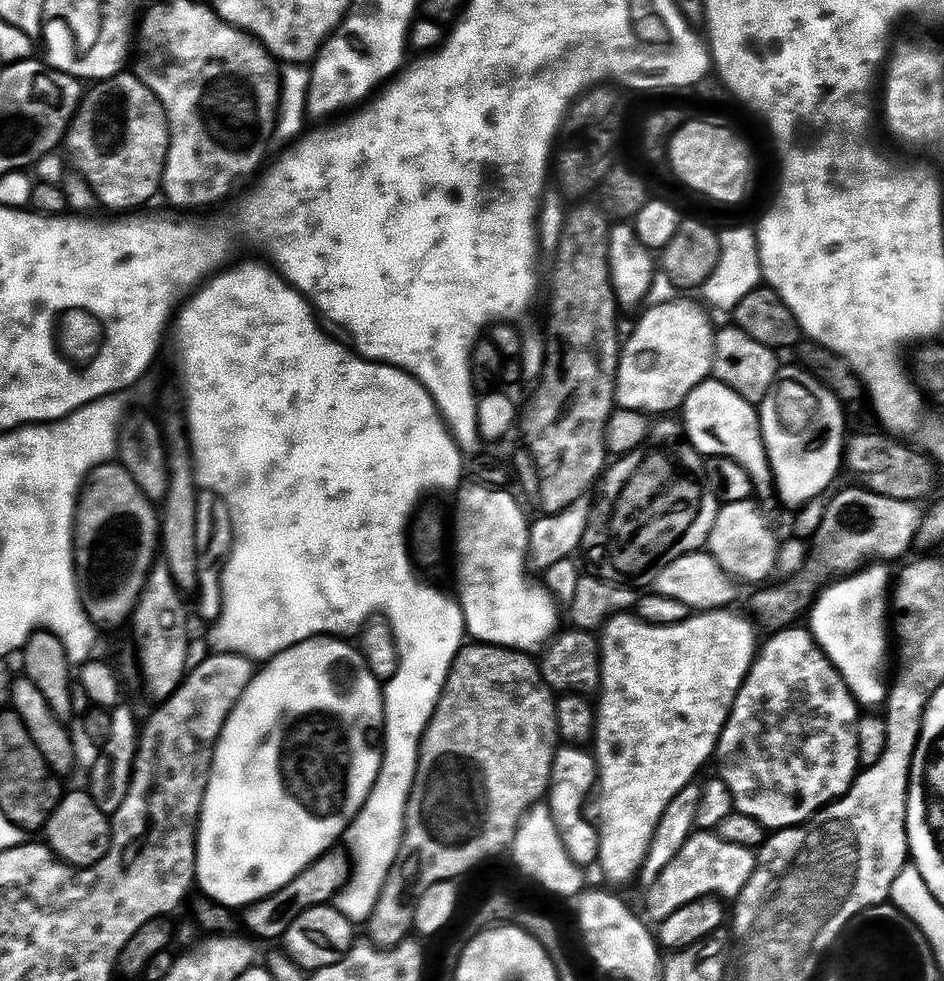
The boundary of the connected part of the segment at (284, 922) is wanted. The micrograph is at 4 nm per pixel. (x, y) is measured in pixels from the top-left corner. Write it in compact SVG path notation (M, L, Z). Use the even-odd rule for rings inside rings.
M336 850L325 852L306 871L298 874L298 878L294 878L294 882L286 882L286 886L282 886L282 890L278 890L274 894L270 894L266 898L262 898L258 902L254 902L243 909L242 916L244 916L244 924L249 928L247 931L253 937L261 936L264 940L279 941L287 934L290 925L299 916L306 914L306 910L331 905L336 893L346 878L346 872L345 869L344 872L342 870L338 853L339 851Z

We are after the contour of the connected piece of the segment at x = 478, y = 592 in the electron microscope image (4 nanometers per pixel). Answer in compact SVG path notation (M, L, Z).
M461 487L458 492L460 497L456 500L456 556L460 559L456 564L456 584L460 587L458 603L464 611L467 635L482 644L515 648L518 652L529 654L536 654L536 651L539 653L557 635L560 612L556 609L556 596L540 580L541 585L528 577L530 520L524 517L524 512L520 509L519 502L511 496L511 491L475 487Z

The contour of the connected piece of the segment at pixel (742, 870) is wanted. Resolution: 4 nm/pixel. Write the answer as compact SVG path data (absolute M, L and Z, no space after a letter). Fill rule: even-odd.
M712 830L697 831L684 843L682 850L670 862L670 866L662 870L659 878L651 881L647 919L656 920L655 922L666 921L670 914L682 910L682 906L704 896L719 894L724 898L739 897L746 882L750 882L757 863L758 856L753 849L734 846Z

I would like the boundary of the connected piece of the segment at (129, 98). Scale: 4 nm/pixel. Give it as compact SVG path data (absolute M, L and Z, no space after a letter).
M121 71L119 76L93 83L89 88L92 89L83 93L66 137L66 148L72 151L72 160L76 163L73 164L75 171L84 175L101 205L124 208L120 210L141 209L138 207L154 199L156 192L158 196L164 182L170 146L168 115L158 97L144 85L143 79L131 71Z

